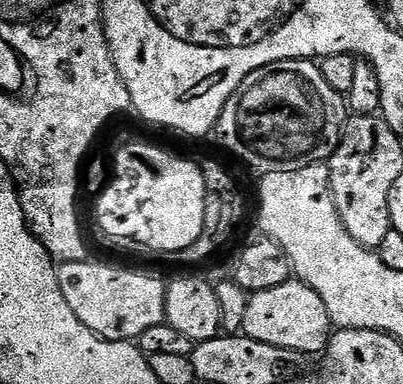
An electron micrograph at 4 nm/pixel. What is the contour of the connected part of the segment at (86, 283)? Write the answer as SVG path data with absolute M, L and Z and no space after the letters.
M94 258L59 264L57 271L61 294L65 294L69 310L103 340L135 342L145 330L153 330L153 326L164 323L167 284L155 276L118 268L115 264L98 264Z

